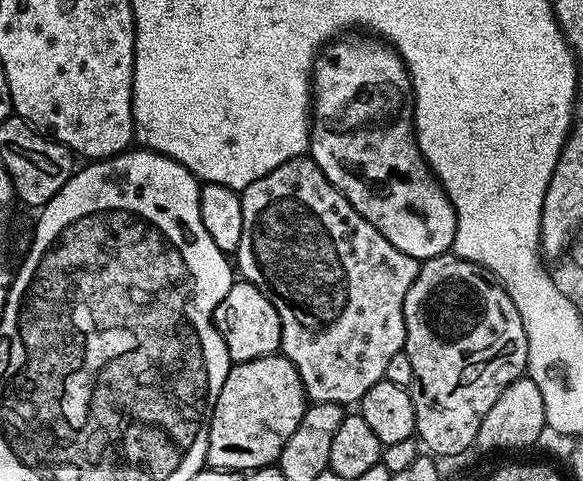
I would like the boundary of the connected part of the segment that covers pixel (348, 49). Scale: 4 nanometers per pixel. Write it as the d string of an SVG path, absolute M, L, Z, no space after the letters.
M347 34L342 38L332 40L315 57L313 69L313 119L311 121L309 156L310 159L315 161L315 164L321 170L321 174L325 174L325 178L329 178L331 185L350 202L353 210L357 210L357 214L361 214L361 218L365 218L365 222L377 226L377 230L381 230L381 234L385 234L385 238L389 238L389 242L393 242L393 246L397 246L397 250L401 250L401 254L409 254L415 260L422 262L452 251L455 242L455 231L457 230L457 218L455 217L455 207L451 204L451 199L447 196L447 192L431 175L430 168L428 168L427 163L423 160L423 155L419 152L419 143L415 140L415 129L412 121L410 119L395 120L402 114L403 107L406 104L408 107L410 86L411 78L407 75L406 64L403 63L399 53L382 39L376 38L371 34Z

